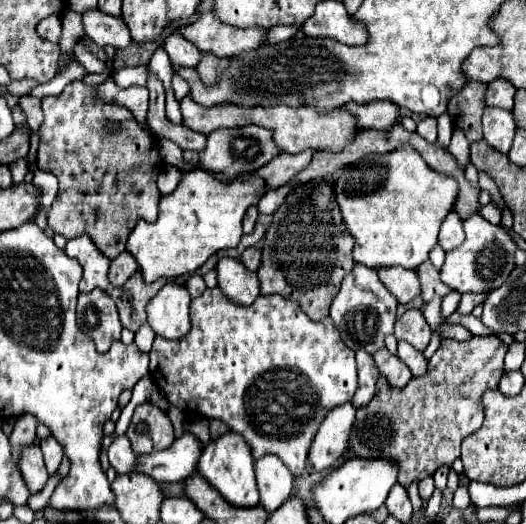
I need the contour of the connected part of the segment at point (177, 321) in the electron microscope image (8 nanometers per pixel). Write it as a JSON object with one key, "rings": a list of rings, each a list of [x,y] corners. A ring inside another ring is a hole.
{"rings":[[[167,283],[147,303],[147,323],[151,329],[167,339],[179,339],[187,335],[189,323],[189,293],[185,287]]]}

